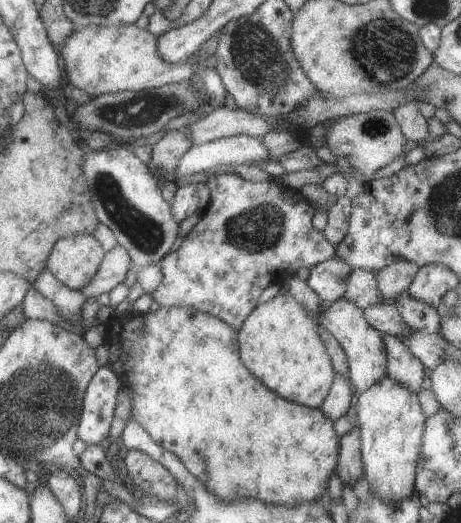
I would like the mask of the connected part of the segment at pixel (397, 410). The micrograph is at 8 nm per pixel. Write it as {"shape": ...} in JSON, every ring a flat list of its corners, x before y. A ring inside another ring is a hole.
{"shape":[[388,374,358,395,357,424,365,478,370,492,377,494,387,504,397,504,416,492,415,474,426,422,419,396,417,392,411,392,403,384,394,381]]}

